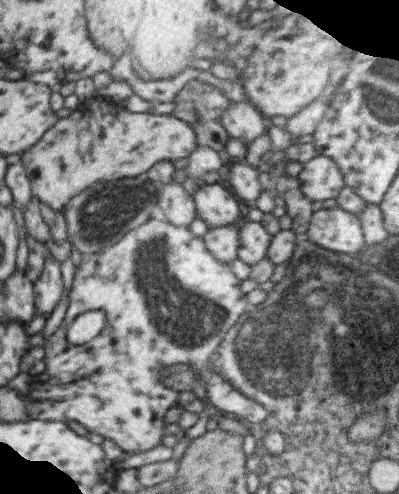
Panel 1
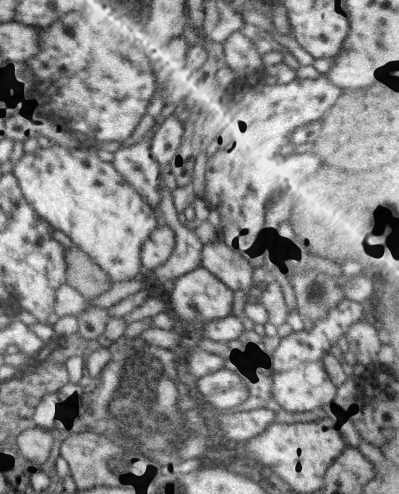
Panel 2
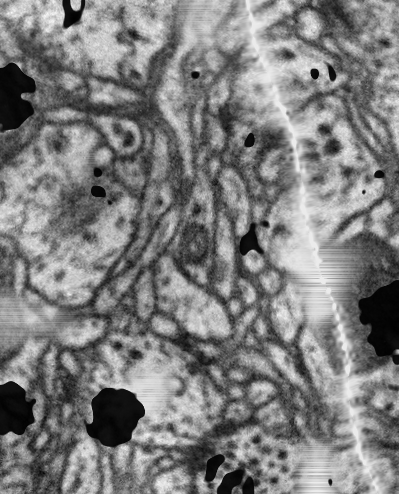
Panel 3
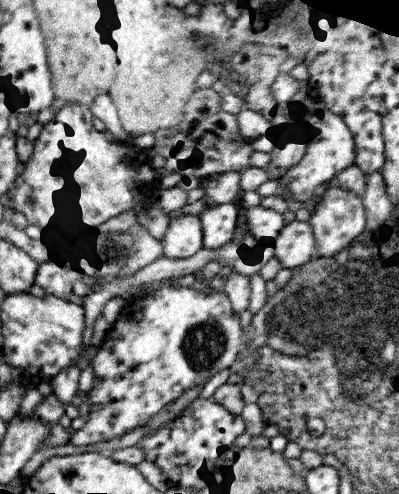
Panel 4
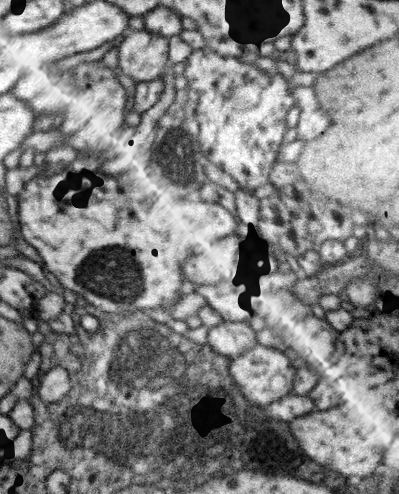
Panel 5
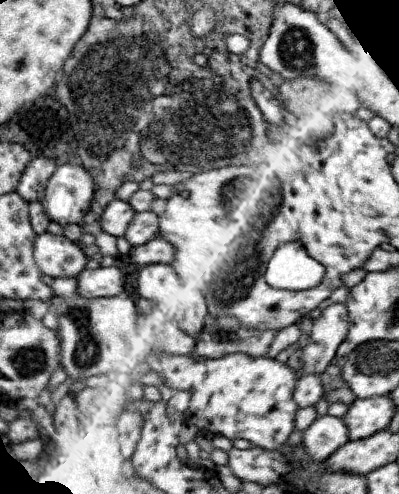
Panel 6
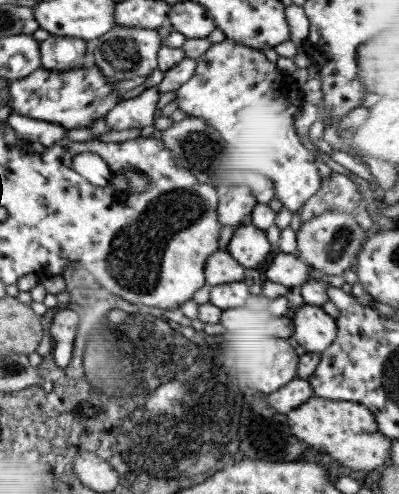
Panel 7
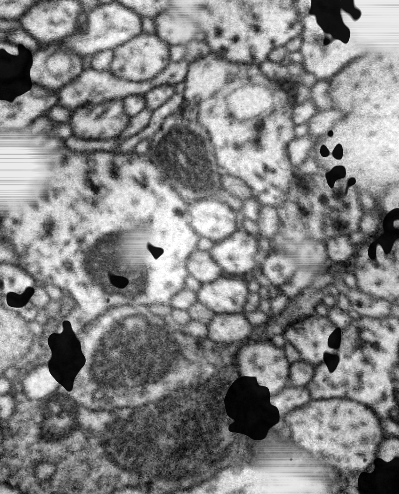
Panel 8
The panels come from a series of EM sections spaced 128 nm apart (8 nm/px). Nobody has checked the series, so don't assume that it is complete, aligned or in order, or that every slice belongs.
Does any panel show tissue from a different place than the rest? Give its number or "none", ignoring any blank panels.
3

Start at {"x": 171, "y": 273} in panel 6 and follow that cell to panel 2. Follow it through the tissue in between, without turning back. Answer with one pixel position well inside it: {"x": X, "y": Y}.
{"x": 199, "y": 297}

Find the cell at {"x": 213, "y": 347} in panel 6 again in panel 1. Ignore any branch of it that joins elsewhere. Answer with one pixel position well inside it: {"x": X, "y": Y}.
{"x": 99, "y": 217}

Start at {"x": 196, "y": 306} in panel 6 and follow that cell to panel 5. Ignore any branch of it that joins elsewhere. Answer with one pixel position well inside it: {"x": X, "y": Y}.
{"x": 203, "y": 222}

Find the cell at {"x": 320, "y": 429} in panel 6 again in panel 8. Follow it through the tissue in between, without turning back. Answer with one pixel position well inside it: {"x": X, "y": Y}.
{"x": 173, "y": 28}

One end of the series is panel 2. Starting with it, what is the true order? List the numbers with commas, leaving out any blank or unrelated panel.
2, 4, 5, 8, 1, 7, 6

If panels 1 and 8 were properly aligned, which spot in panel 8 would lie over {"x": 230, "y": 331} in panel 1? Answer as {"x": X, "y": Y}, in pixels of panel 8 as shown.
{"x": 135, "y": 305}

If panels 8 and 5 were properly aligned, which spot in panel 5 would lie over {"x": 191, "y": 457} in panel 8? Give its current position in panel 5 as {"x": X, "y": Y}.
{"x": 195, "y": 460}

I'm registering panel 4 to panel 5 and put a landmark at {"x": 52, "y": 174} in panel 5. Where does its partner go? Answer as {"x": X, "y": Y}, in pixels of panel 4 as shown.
{"x": 88, "y": 385}

